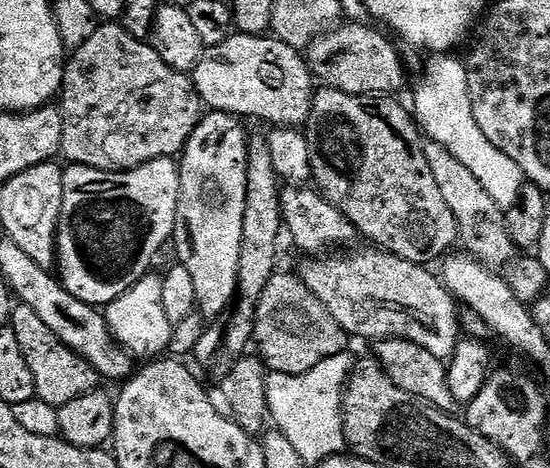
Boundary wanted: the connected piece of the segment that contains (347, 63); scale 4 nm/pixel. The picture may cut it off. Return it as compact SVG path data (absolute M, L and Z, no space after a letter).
M343 21L310 42L305 52L310 74L319 84L353 95L393 96L406 83L406 71L398 51L377 26Z

